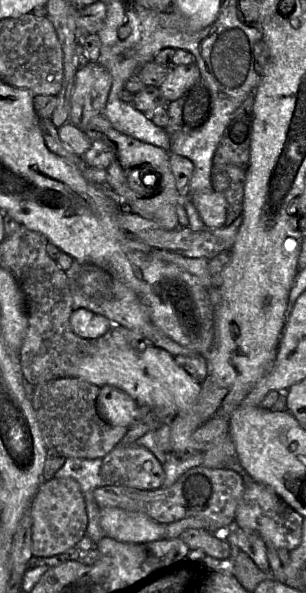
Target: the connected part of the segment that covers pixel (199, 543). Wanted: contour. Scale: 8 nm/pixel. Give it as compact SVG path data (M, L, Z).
M190 528L179 537L193 551L202 551L216 559L229 559L231 556L232 546L229 542L224 538L218 538L207 530Z

